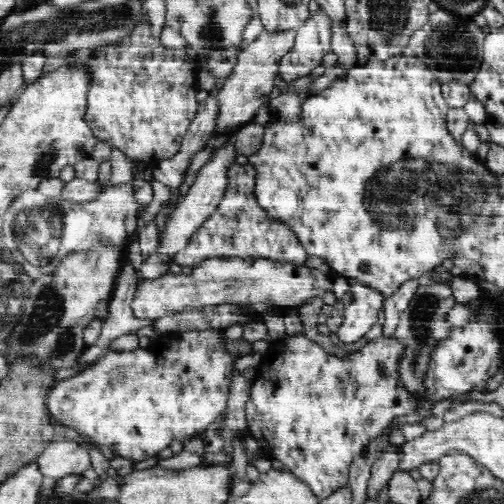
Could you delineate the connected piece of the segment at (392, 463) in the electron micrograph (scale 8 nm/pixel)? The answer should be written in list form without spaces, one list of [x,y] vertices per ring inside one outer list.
[[[388,444],[381,457],[377,457],[371,466],[370,478],[367,482],[366,501],[376,501],[382,488],[388,484],[390,478],[399,469],[400,462],[394,448]]]

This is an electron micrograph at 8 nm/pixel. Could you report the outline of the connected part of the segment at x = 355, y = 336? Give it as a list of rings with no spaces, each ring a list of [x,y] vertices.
[[[352,279],[349,284],[351,303],[345,307],[343,322],[337,330],[337,336],[346,344],[360,340],[380,320],[378,312],[383,310],[386,298],[380,289],[364,285],[360,280]]]

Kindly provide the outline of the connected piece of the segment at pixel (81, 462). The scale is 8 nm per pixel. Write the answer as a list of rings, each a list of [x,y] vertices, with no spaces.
[[[68,439],[50,443],[44,449],[44,452],[40,453],[40,456],[35,462],[37,470],[40,471],[43,478],[48,481],[53,477],[61,479],[64,478],[64,476],[68,476],[68,474],[84,473],[91,467],[88,449],[82,447],[77,442]]]

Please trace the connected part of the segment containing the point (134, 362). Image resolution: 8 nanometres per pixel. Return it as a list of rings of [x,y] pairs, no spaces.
[[[226,327],[176,330],[153,339],[154,348],[110,351],[91,367],[62,379],[48,396],[51,415],[78,433],[94,438],[124,458],[135,461],[156,457],[172,440],[188,442],[205,432],[226,410],[233,377],[234,358],[226,346]]]

